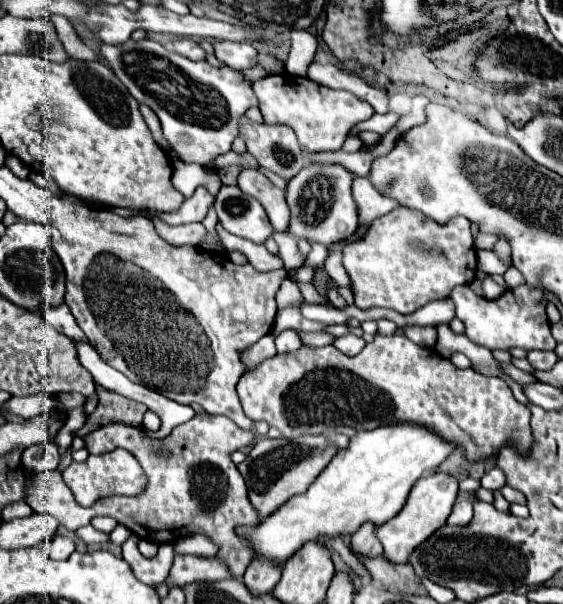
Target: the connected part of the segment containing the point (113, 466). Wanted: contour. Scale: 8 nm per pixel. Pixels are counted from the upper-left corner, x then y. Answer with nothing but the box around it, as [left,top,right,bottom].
[63,449,145,507]

